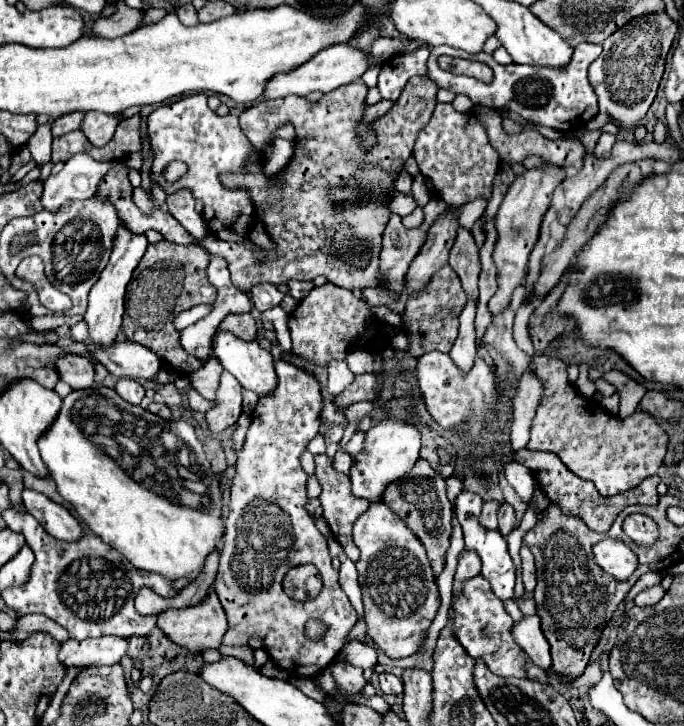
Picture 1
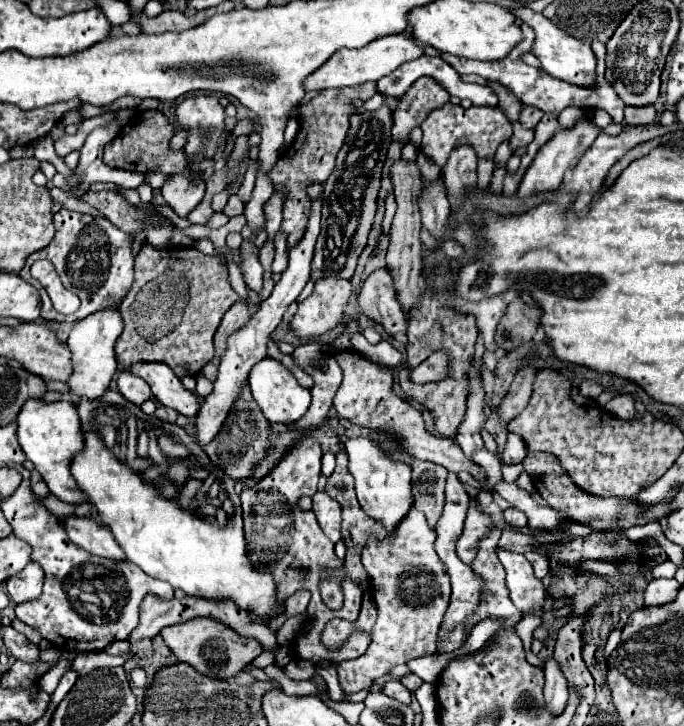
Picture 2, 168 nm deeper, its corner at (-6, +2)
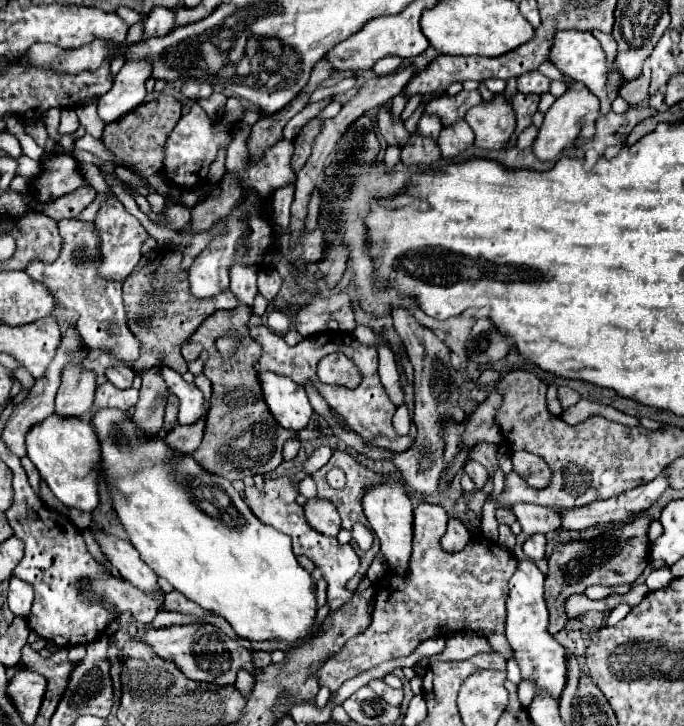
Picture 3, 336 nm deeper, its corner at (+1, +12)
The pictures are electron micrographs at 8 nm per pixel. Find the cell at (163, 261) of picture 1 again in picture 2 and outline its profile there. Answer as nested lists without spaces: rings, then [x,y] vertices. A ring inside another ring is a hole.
[[[145,244],[141,252],[135,256],[135,280],[131,290],[125,296],[125,302],[121,302],[119,310],[125,320],[125,330],[121,338],[117,340],[117,358],[119,364],[125,366],[125,370],[133,362],[141,360],[159,360],[167,362],[171,370],[183,378],[183,376],[197,376],[201,368],[211,362],[215,346],[213,346],[213,334],[229,306],[237,302],[239,296],[229,286],[227,280],[227,268],[217,262],[217,258],[203,256],[197,248],[181,248],[181,250],[161,250],[151,244]]]

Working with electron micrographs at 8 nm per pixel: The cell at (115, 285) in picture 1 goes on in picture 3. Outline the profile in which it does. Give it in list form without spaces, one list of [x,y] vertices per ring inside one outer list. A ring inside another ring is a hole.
[[[70,366],[62,374],[62,386],[56,396],[54,414],[60,418],[82,418],[90,412],[96,392],[96,380],[92,372],[80,366]]]

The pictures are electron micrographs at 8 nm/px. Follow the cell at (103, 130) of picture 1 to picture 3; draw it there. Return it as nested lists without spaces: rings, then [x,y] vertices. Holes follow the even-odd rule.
[[[50,108],[50,110],[46,110],[46,114],[44,114],[44,124],[46,124],[46,128],[48,128],[48,132],[50,134],[54,134],[56,132],[56,128],[58,128],[58,118],[60,118],[60,108]]]

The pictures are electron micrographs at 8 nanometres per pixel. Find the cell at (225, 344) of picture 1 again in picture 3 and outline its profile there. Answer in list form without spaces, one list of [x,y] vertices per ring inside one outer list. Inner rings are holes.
[[[272,372],[260,374],[260,384],[264,400],[282,428],[298,432],[308,426],[314,410],[308,402],[304,386],[298,386],[286,376],[274,376]]]

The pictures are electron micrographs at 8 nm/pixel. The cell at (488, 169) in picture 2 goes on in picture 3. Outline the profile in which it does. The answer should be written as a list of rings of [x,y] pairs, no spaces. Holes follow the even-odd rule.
[[[504,94],[470,108],[464,120],[474,130],[476,146],[480,148],[504,148],[516,130],[516,116]]]

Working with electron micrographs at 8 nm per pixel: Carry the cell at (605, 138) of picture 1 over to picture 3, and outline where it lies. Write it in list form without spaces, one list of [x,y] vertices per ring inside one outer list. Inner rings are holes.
[[[560,30],[560,32],[556,32],[554,46],[550,50],[550,60],[554,62],[554,66],[560,72],[568,74],[576,82],[586,84],[600,98],[600,106],[602,106],[600,112],[602,114],[610,112],[610,104],[620,94],[620,88],[626,84],[626,80],[622,78],[616,64],[606,62],[606,54],[604,54],[600,42],[590,32],[580,32],[580,30]],[[608,88],[610,88],[610,92],[608,92]]]

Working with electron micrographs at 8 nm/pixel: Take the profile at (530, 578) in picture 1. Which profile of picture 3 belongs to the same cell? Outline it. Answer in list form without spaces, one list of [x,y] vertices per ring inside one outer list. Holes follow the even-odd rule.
[[[532,534],[532,536],[526,538],[524,552],[532,560],[542,560],[544,558],[544,550],[546,550],[546,538],[544,538],[544,534]]]

